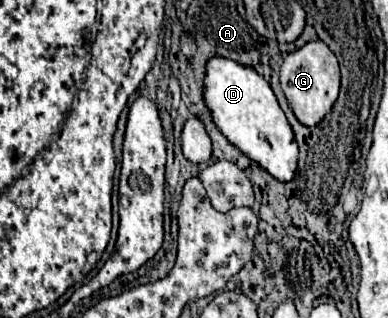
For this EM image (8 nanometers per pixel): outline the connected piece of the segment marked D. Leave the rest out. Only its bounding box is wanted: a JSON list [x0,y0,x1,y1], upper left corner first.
[203,57,297,181]

